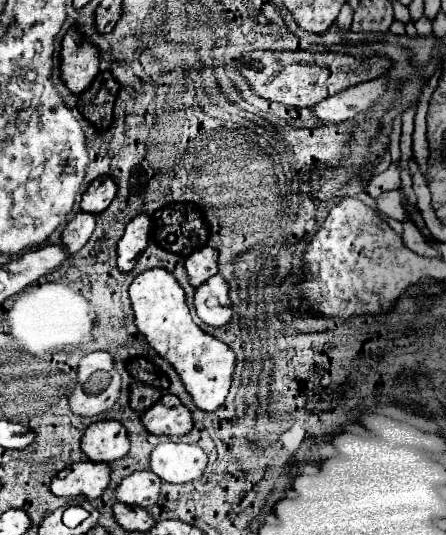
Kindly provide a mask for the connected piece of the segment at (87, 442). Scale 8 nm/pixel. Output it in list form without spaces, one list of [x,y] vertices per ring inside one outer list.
[[[100,420],[86,428],[82,436],[82,452],[88,460],[112,464],[130,450],[130,440],[124,426],[116,420]]]

